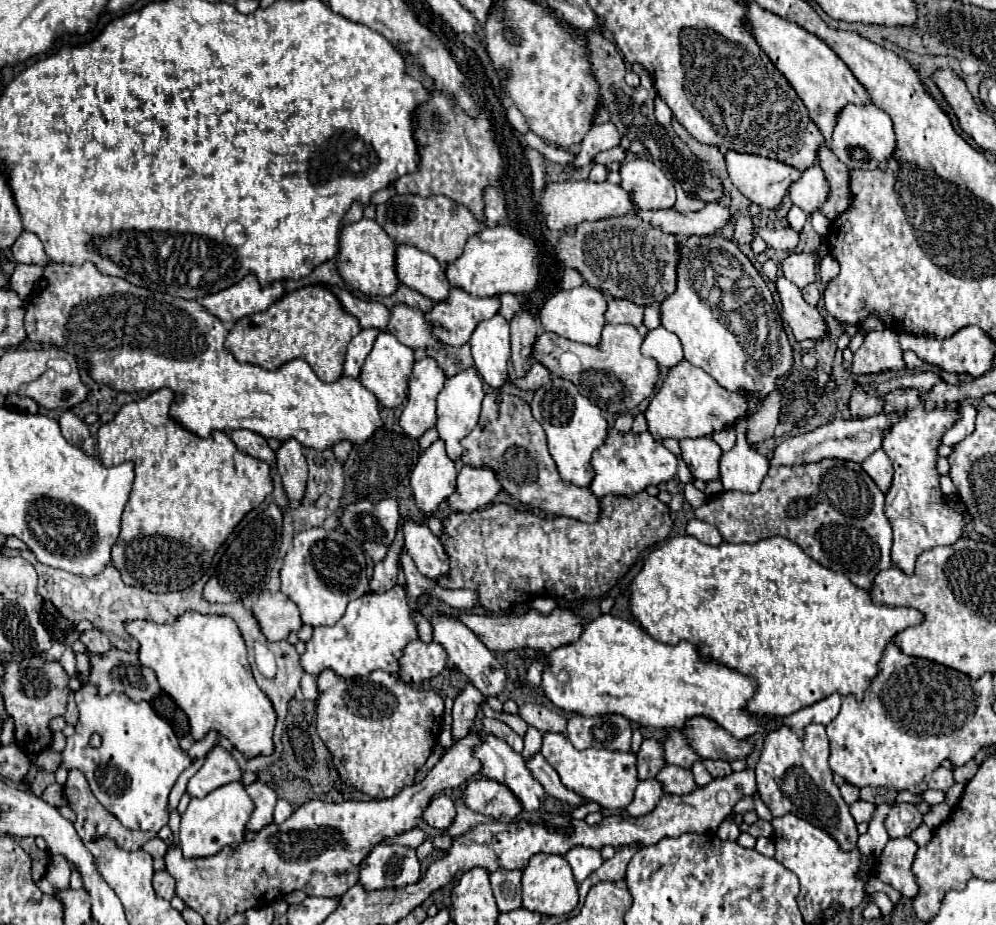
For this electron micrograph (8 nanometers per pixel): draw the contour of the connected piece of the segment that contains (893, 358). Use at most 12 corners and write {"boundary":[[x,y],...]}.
{"boundary":[[895,331],[867,333],[853,373],[901,369]]}

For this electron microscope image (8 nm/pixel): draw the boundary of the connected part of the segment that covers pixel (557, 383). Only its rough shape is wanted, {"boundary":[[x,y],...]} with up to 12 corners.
{"boundary":[[569,381],[535,391],[559,475],[595,479],[591,455],[607,443],[607,421]]}

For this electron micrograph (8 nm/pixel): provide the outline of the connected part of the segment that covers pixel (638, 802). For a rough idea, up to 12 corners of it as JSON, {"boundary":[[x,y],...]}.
{"boundary":[[639,781],[627,807],[631,817],[645,817],[663,797],[659,781]]}

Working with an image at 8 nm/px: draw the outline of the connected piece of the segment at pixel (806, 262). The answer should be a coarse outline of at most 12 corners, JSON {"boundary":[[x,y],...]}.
{"boundary":[[791,253],[783,275],[799,289],[815,281],[817,255]]}

